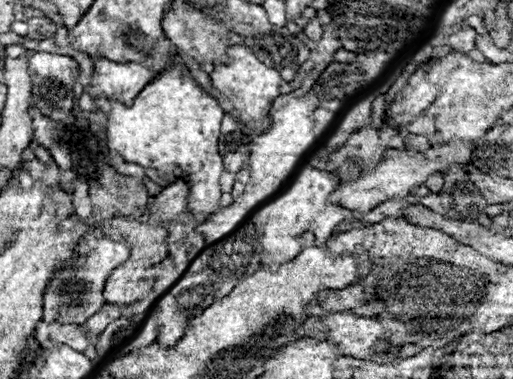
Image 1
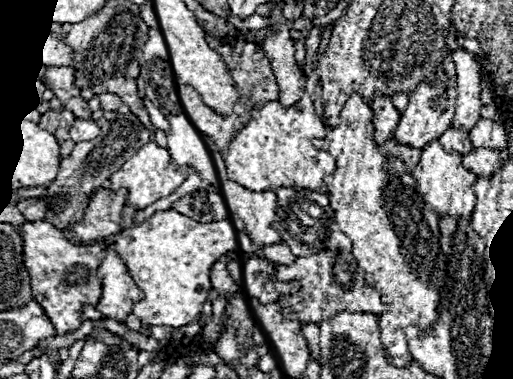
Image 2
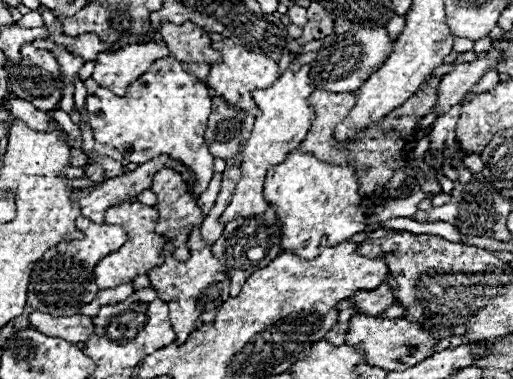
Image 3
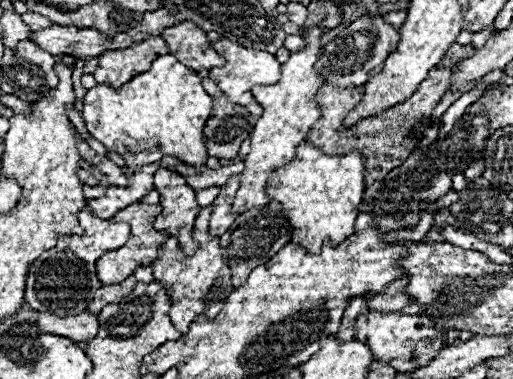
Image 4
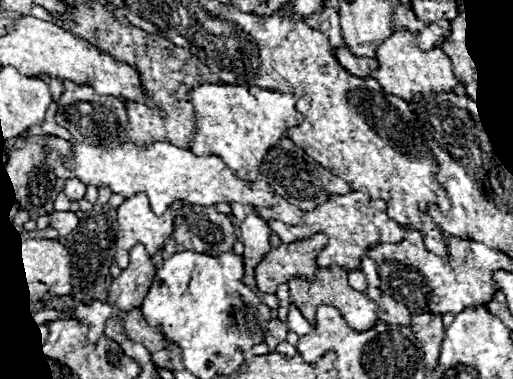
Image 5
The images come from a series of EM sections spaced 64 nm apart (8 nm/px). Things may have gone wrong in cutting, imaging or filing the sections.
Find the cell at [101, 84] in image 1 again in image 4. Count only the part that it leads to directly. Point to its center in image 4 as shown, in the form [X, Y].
[116, 67]

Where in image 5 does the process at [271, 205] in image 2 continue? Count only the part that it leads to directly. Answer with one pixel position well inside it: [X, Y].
[165, 172]

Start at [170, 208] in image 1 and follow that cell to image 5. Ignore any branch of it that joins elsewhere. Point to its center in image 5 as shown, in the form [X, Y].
[297, 258]

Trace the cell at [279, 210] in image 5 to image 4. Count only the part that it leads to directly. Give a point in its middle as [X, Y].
[222, 219]

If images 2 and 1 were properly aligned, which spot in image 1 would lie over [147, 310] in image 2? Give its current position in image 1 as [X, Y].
[115, 111]

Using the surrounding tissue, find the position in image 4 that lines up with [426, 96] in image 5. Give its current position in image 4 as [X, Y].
[311, 375]

